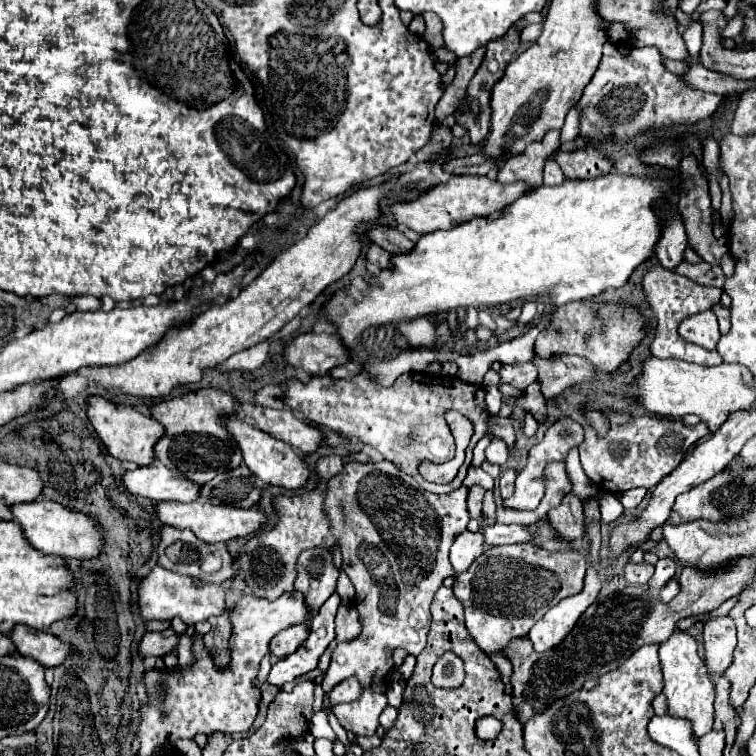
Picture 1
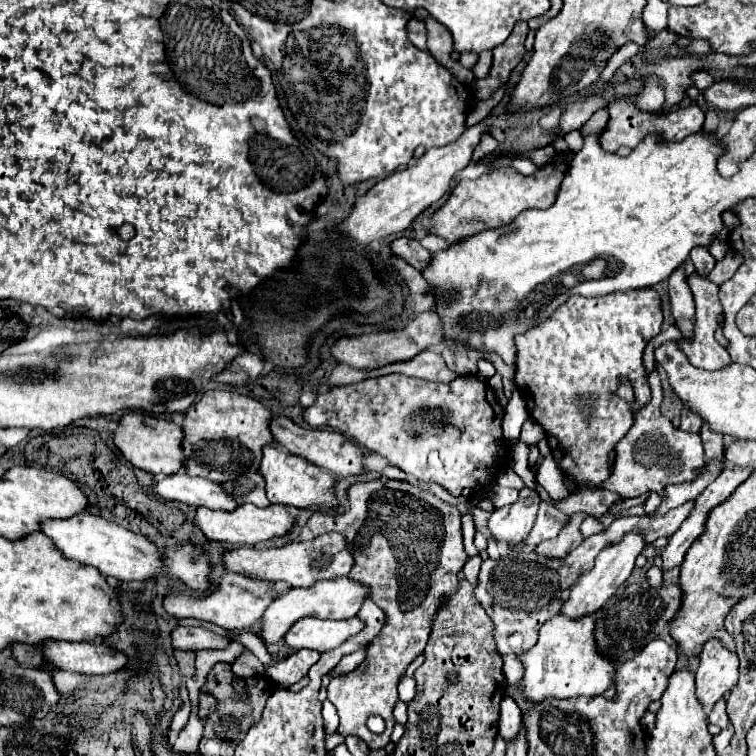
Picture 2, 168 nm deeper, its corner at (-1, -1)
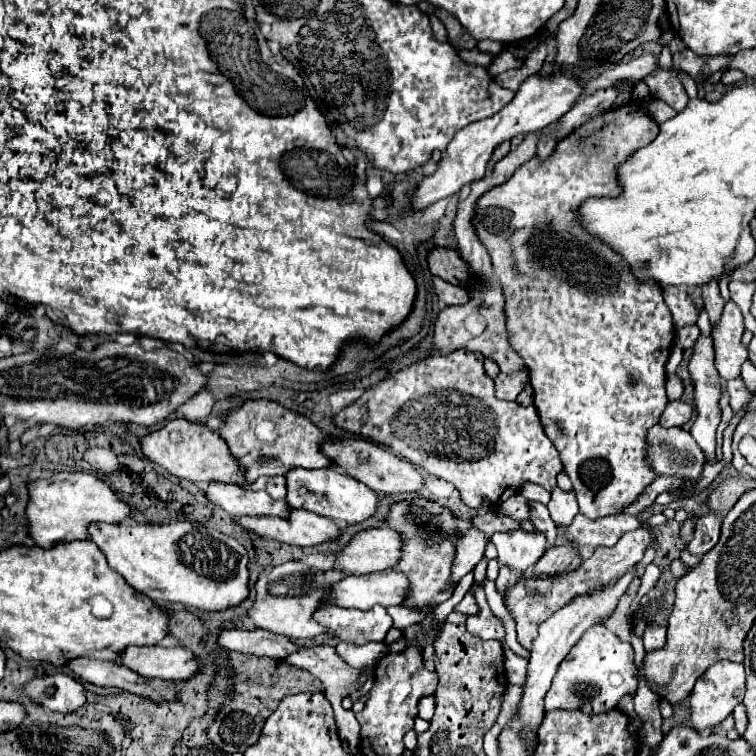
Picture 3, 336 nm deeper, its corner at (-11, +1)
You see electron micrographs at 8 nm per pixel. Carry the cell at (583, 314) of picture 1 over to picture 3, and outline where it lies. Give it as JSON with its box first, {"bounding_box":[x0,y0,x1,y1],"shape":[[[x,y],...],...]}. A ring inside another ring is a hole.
{"bounding_box":[471,102,675,518],"shape":[[[631,102],[631,104],[625,104],[617,110],[609,110],[607,114],[593,118],[591,122],[583,124],[579,130],[571,132],[567,138],[557,142],[555,152],[545,162],[531,158],[519,170],[515,170],[511,180],[507,180],[505,184],[495,186],[489,192],[485,192],[477,200],[475,214],[473,214],[473,220],[471,220],[473,228],[479,236],[479,242],[487,248],[487,252],[491,256],[493,272],[503,286],[509,342],[517,350],[517,354],[523,358],[523,362],[529,370],[531,386],[535,390],[533,392],[535,408],[539,412],[541,426],[543,426],[545,434],[549,436],[549,440],[559,450],[559,456],[563,460],[563,470],[569,474],[569,478],[573,482],[573,490],[575,490],[577,500],[579,500],[579,512],[585,514],[587,518],[619,514],[623,510],[623,506],[631,504],[643,492],[643,488],[647,484],[651,484],[651,480],[655,480],[653,470],[645,462],[645,434],[647,434],[647,428],[651,424],[659,422],[659,416],[663,414],[663,410],[669,402],[667,394],[665,394],[665,364],[669,360],[669,350],[671,350],[673,340],[675,340],[675,328],[673,328],[673,322],[671,322],[671,312],[663,302],[661,286],[655,284],[655,282],[645,282],[645,284],[635,282],[635,278],[631,278],[631,272],[627,270],[627,262],[619,262],[619,258],[615,258],[615,254],[611,254],[611,250],[603,250],[603,246],[595,246],[595,242],[587,242],[587,238],[583,238],[583,230],[579,230],[579,226],[571,226],[571,218],[575,218],[573,212],[585,198],[619,194],[619,186],[617,186],[617,178],[615,178],[615,166],[619,162],[625,162],[635,150],[647,146],[655,138],[657,132],[659,132],[659,126],[647,114],[643,104]],[[631,376],[635,378],[635,384],[629,384]]]}

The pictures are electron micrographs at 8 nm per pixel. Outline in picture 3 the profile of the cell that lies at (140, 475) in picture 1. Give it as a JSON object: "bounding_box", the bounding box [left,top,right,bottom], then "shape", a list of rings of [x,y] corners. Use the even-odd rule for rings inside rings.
{"bounding_box":[205,482,287,516],"shape":[[[209,482],[205,496],[231,516],[287,516],[287,500],[273,500],[267,492],[245,490],[237,484]]]}

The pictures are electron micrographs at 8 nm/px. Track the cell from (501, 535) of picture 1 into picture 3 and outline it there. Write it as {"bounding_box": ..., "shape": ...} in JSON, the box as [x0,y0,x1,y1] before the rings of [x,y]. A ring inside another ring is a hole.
{"bounding_box":[557,514,667,558],"shape":[[[577,514],[569,526],[557,526],[559,542],[563,540],[577,540],[577,544],[583,548],[583,556],[589,558],[591,550],[595,546],[613,546],[621,534],[645,524],[645,526],[657,526],[665,524],[667,518],[663,514],[651,514],[647,520],[639,520],[637,516],[627,514],[613,514],[603,518],[587,518],[583,514]]]}

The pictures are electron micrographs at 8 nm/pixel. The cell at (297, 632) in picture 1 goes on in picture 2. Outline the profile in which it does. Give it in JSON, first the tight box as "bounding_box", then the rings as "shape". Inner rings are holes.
{"bounding_box":[285,618,365,652],"shape":[[[301,618],[297,620],[289,632],[285,634],[285,644],[291,650],[317,650],[317,652],[329,652],[337,648],[347,638],[355,636],[365,628],[361,618],[349,618],[349,620],[319,620],[319,618]]]}

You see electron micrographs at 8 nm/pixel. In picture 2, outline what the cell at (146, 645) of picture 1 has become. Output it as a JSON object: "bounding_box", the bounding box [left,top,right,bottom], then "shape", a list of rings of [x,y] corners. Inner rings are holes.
{"bounding_box":[171,626,231,650],"shape":[[[179,626],[171,634],[175,650],[223,650],[231,644],[231,638],[219,636],[205,628],[183,628]]]}

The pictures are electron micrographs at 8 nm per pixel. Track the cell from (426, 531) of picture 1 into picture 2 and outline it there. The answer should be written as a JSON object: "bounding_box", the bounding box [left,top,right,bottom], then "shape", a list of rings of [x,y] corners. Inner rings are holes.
{"bounding_box":[309,480,467,750],"shape":[[[371,480],[371,482],[359,482],[349,488],[349,508],[345,512],[329,514],[329,512],[315,512],[309,518],[309,530],[315,536],[321,536],[325,532],[341,532],[347,538],[347,544],[355,556],[355,566],[349,572],[349,578],[365,584],[371,590],[371,600],[385,612],[387,624],[381,630],[381,634],[367,646],[367,658],[359,668],[349,672],[347,676],[333,678],[327,686],[327,698],[335,704],[337,714],[341,718],[339,732],[343,736],[355,734],[359,736],[371,750],[385,748],[391,742],[391,732],[395,726],[393,718],[393,706],[397,704],[397,684],[405,676],[407,666],[423,652],[429,632],[433,628],[433,612],[441,608],[441,600],[457,588],[457,572],[465,566],[467,554],[463,550],[463,538],[461,538],[461,512],[457,506],[451,506],[431,492],[409,484],[409,482],[397,482],[397,480]],[[371,714],[379,714],[385,720],[385,732],[375,736],[367,730],[365,722]]]}

